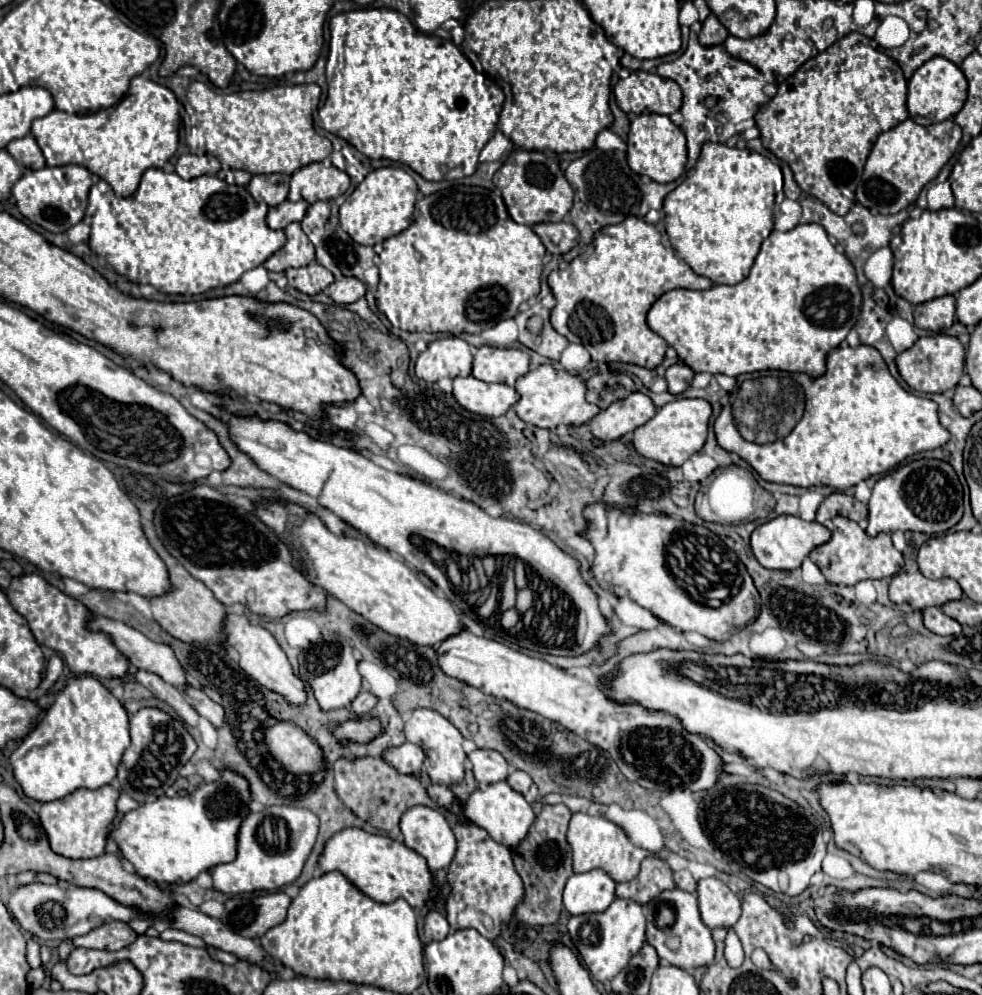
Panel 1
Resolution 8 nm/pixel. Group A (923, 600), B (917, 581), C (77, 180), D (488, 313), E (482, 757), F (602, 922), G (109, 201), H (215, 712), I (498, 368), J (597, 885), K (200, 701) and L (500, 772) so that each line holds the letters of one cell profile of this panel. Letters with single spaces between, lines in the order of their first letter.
A B
C
D
E L
F
G
H K
I
J

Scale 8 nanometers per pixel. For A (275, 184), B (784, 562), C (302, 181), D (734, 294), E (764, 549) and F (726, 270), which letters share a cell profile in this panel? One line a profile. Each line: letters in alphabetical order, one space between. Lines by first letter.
A
B E
C
D
F

